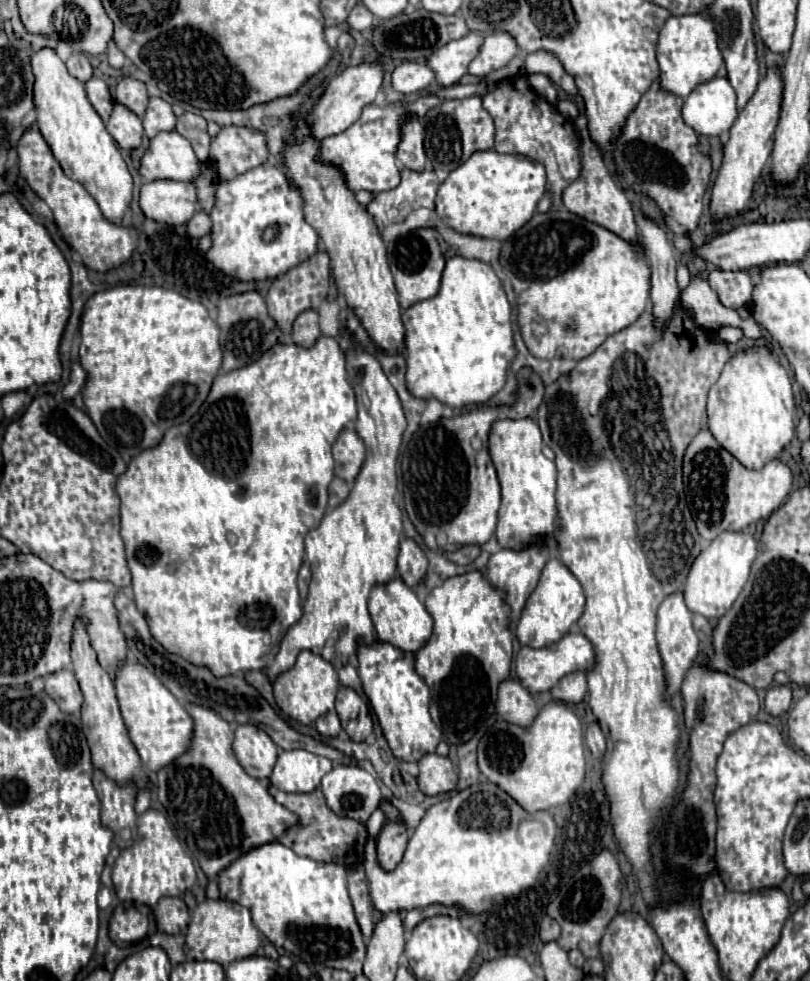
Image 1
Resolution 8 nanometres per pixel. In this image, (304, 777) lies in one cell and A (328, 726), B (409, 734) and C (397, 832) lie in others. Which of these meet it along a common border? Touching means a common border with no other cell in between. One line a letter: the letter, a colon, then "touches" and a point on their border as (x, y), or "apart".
A: apart
B: apart
C: apart

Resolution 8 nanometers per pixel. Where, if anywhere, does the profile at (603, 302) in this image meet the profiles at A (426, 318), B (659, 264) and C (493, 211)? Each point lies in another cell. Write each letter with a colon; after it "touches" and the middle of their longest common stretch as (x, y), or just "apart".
A: touches (501, 277)
B: touches (651, 272)
C: touches (519, 228)

